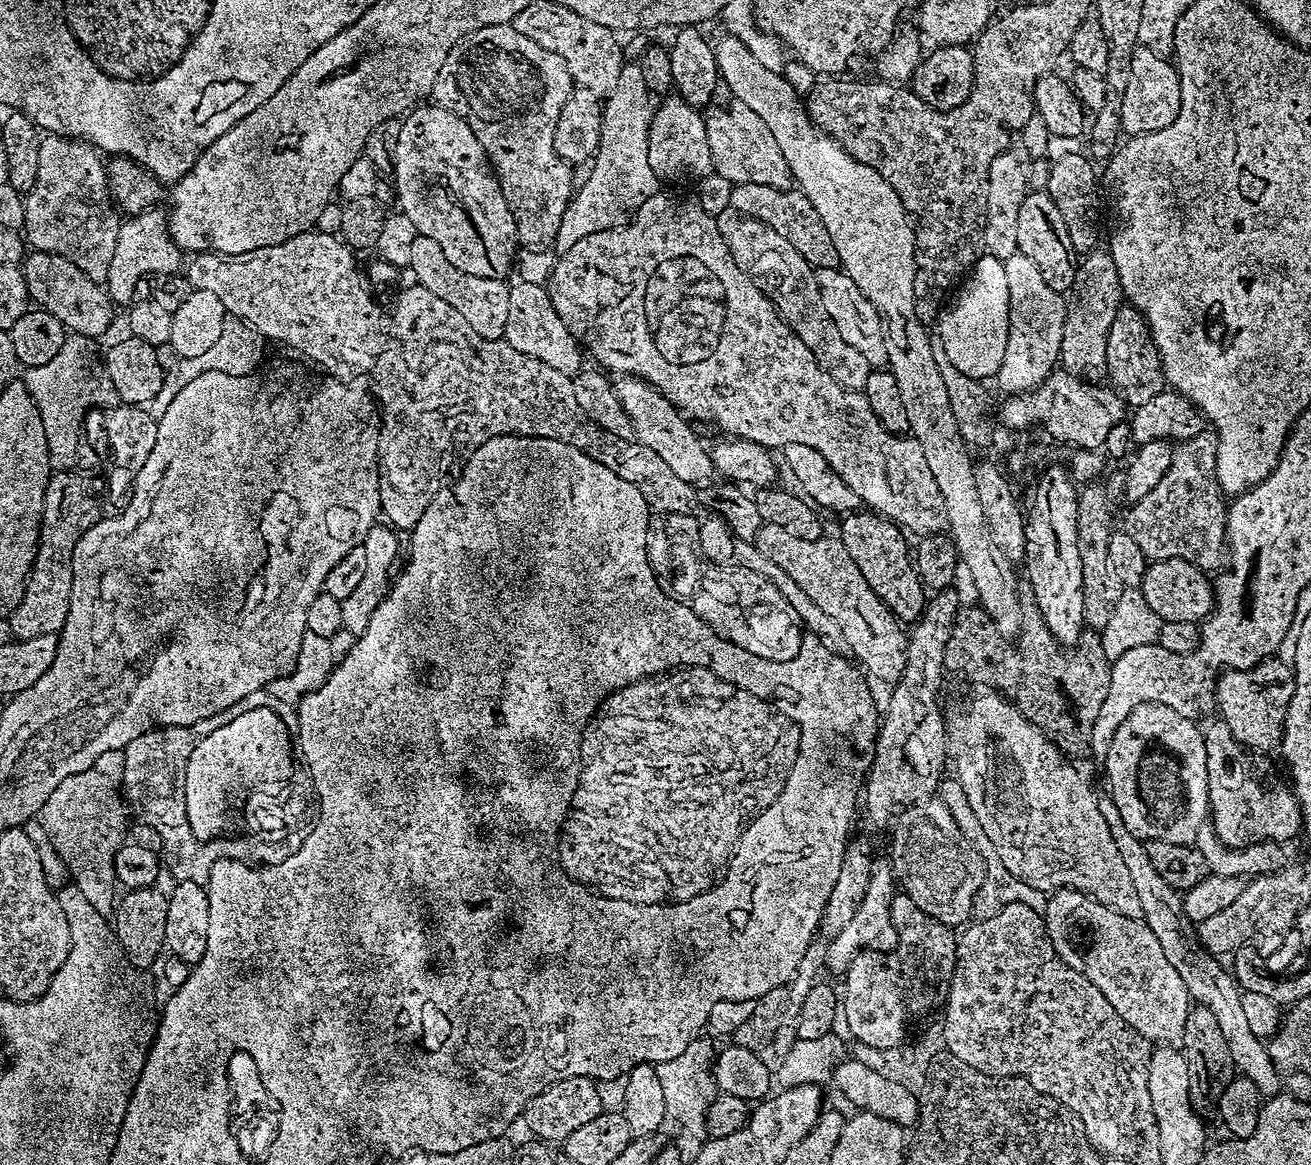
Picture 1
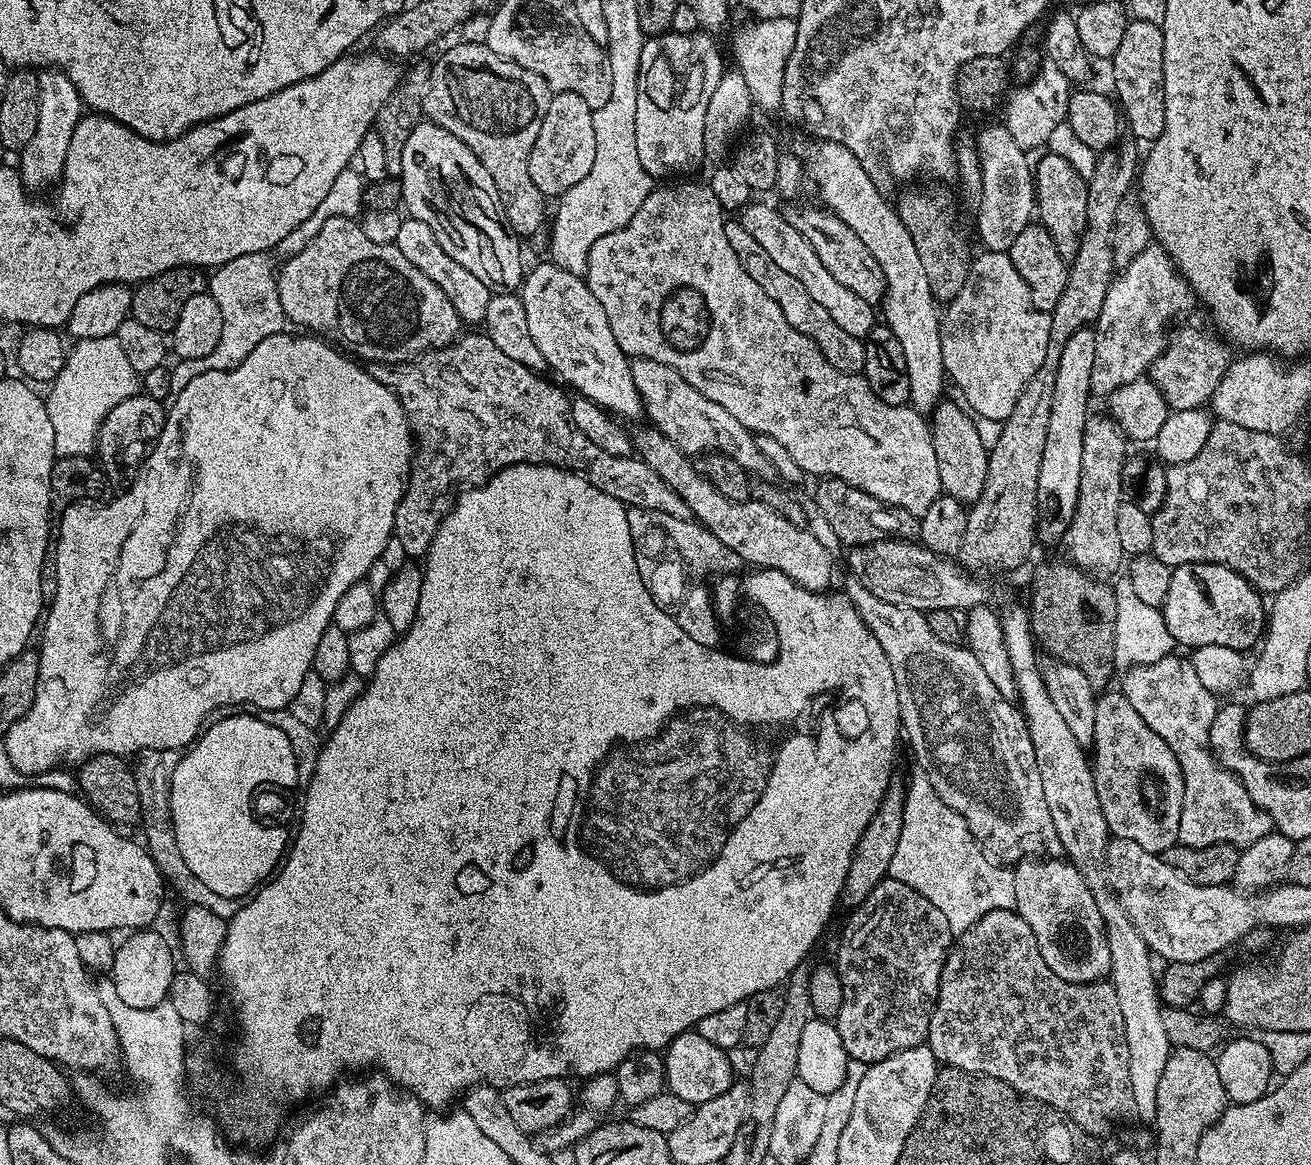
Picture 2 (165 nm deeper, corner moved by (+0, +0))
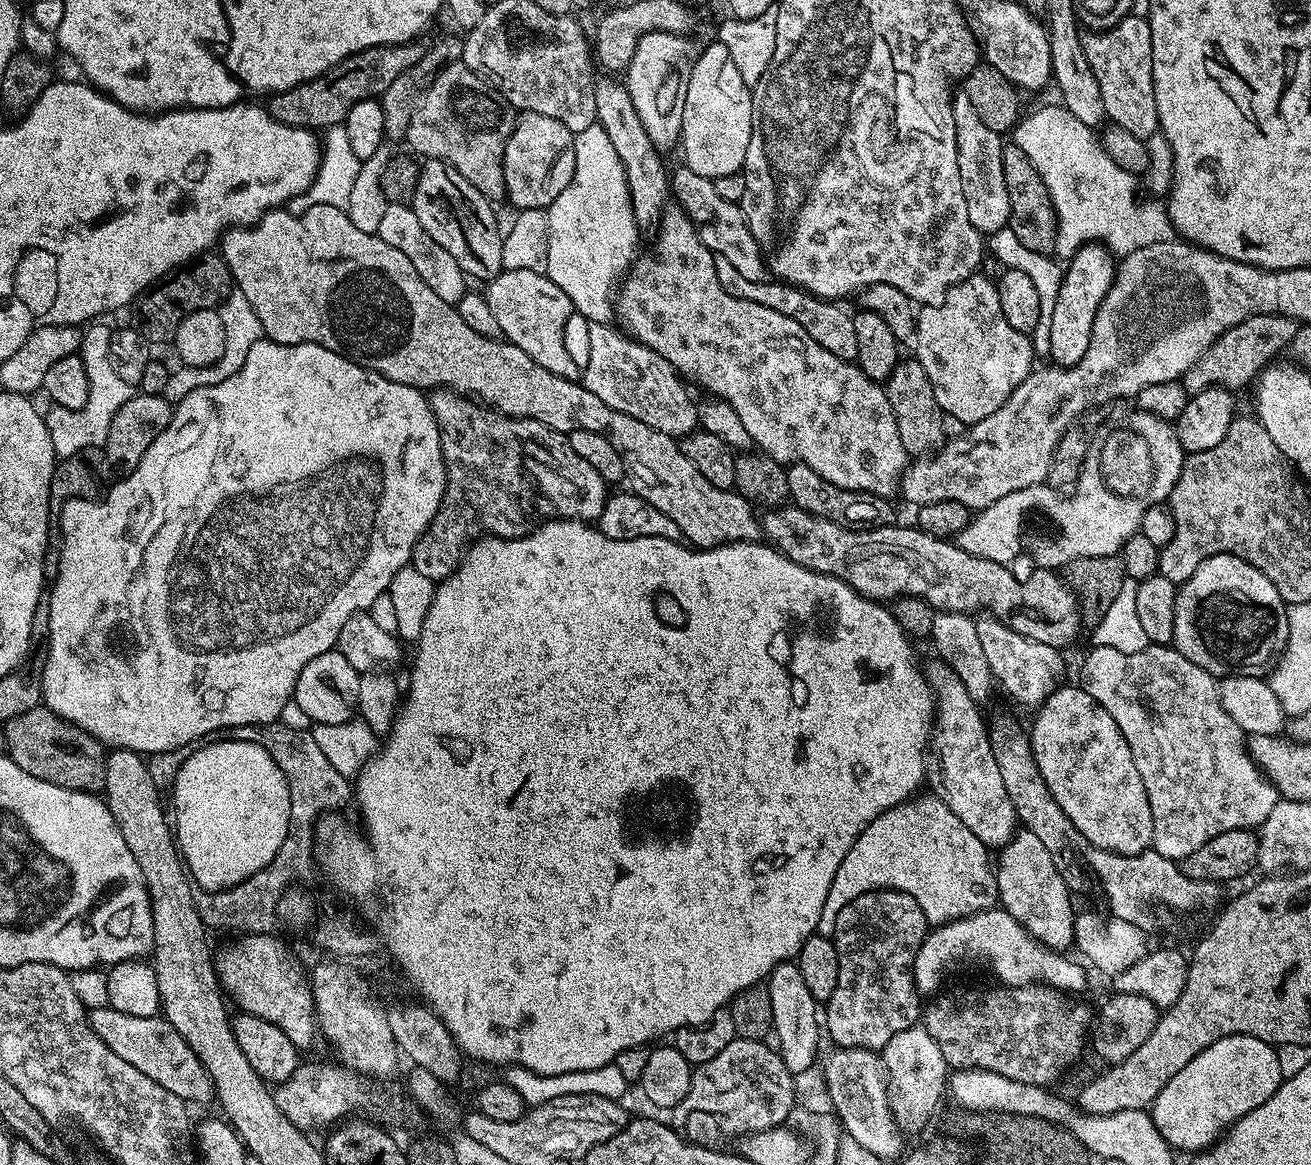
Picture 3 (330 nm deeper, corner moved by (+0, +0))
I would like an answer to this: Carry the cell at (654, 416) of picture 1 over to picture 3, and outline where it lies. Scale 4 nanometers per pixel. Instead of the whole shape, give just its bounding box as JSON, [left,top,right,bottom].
[485,269,582,381]

